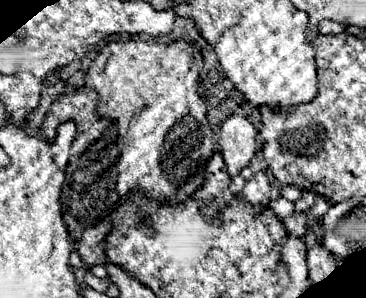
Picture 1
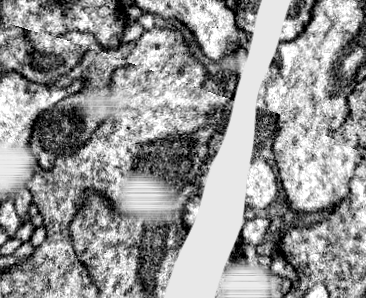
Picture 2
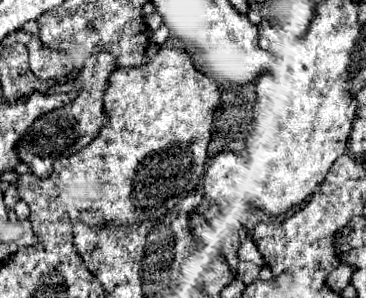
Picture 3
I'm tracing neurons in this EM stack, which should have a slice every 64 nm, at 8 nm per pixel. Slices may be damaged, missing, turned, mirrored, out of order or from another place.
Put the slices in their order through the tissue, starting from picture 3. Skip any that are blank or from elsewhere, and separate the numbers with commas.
3, 2, 1

